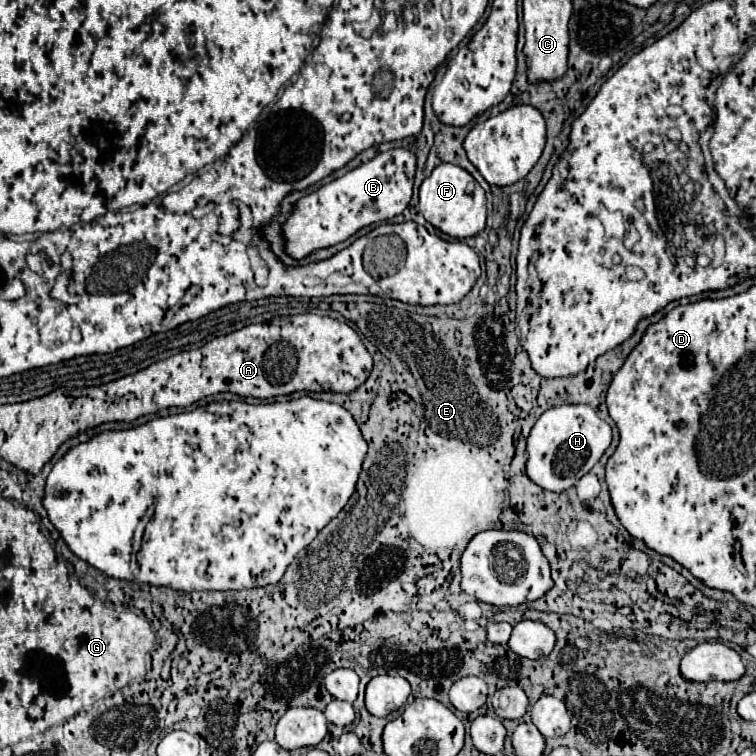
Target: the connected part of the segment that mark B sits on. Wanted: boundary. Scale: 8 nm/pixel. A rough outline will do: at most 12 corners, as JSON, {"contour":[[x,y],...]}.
{"contour":[[395,148],[306,194],[282,224],[302,260],[402,214],[416,156]]}

